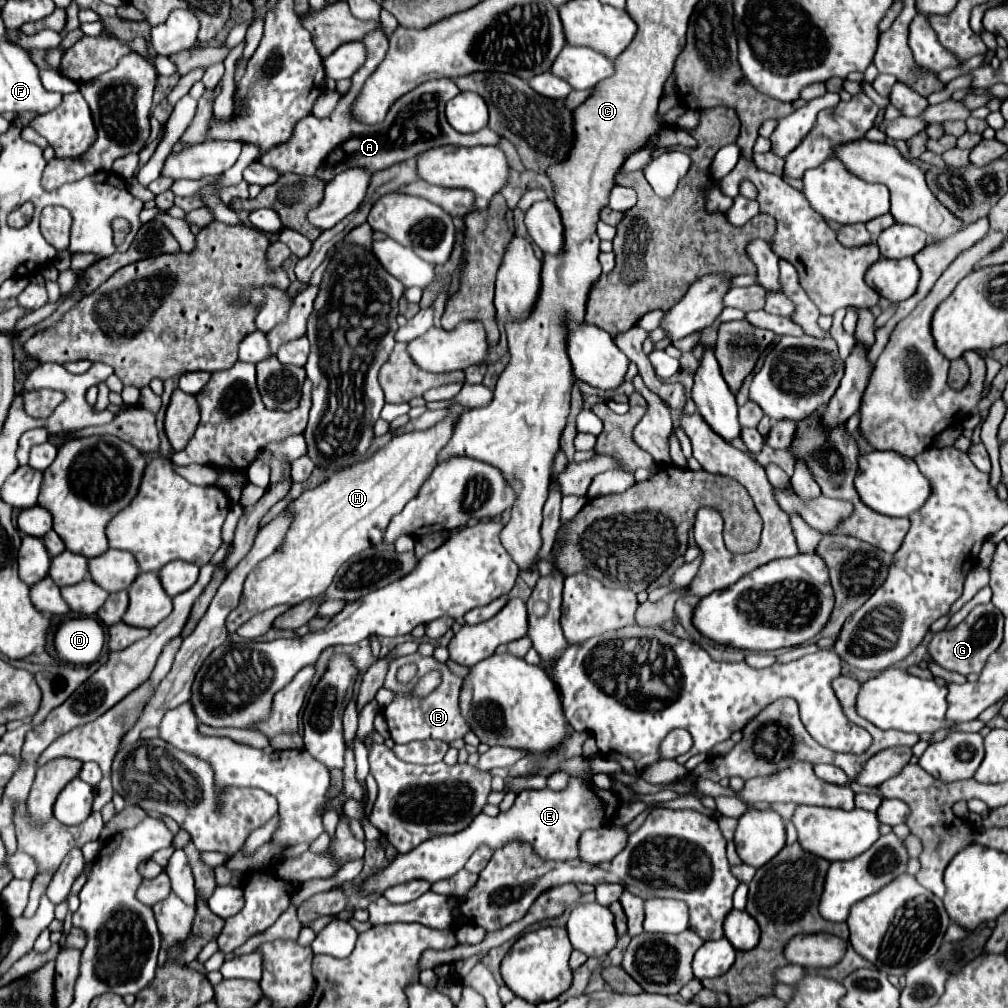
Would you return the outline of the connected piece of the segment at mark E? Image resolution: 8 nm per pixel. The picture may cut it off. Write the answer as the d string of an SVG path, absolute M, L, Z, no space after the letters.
M571 780L571 786L563 792L553 792L549 788L543 790L523 790L517 794L515 804L499 812L499 816L489 818L487 814L477 814L473 822L455 834L447 836L435 836L431 840L425 840L417 848L413 848L409 854L397 854L395 860L379 870L375 876L371 876L363 884L363 894L373 894L373 892L383 892L389 886L395 886L397 882L407 882L413 878L425 878L429 882L445 880L457 874L469 856L479 848L479 846L489 846L489 848L501 848L509 842L521 842L521 844L531 844L533 852L541 860L575 860L577 858L577 838L589 830L589 828L601 828L605 826L613 814L617 812L617 796L607 790L599 790L599 796L595 792L595 786L591 782L581 782L581 780Z

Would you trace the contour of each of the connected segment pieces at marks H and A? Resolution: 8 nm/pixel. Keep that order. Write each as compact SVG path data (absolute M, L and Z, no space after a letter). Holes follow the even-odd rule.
M451 406L451 416L437 426L395 436L383 450L375 452L365 462L351 466L351 470L339 470L325 484L305 490L293 500L285 508L291 514L291 524L283 542L269 558L261 560L249 572L241 602L227 618L227 630L235 632L243 622L277 604L299 604L323 594L345 560L369 546L377 546L389 518L403 510L437 466L437 454L451 438L451 424L465 410L467 408L463 406Z
M373 30L369 32L363 40L365 52L367 52L367 60L365 64L351 76L351 90L339 100L335 112L329 118L303 118L297 126L297 138L293 138L293 142L289 146L277 146L277 150L269 150L265 152L259 162L267 168L273 168L279 172L279 176L293 172L299 176L315 176L323 182L331 182L337 174L351 170L351 168L365 168L371 174L385 170L393 164L399 164L403 160L409 160L413 156L419 156L425 150L431 150L435 146L479 146L479 144L497 144L499 136L493 134L493 130L485 128L481 132L473 132L473 134L461 134L457 130L451 128L451 124L445 118L445 104L459 94L457 86L447 80L447 78L439 78L439 80L429 80L419 84L415 90L403 94L399 100L395 100L395 104L389 108L385 122L379 124L363 124L359 122L351 108L353 102L357 100L365 80L369 78L369 74L373 70L377 70L377 64L383 62L383 58L387 56L389 50L389 40L385 38L385 34L381 34L381 30ZM421 98L427 98L427 110L423 110L421 106ZM419 102L419 108L415 108L415 112L419 110L419 118L413 112L405 112L403 108L407 104L415 104ZM425 114L427 114L427 124L425 124Z

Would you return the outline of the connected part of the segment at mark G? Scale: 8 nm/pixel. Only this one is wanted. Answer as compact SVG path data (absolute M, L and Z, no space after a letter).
M989 602L975 606L959 626L933 634L933 640L929 642L927 650L931 658L945 670L969 676L981 674L981 670L987 664L987 658L999 648L1001 640L1003 640L1003 614Z

